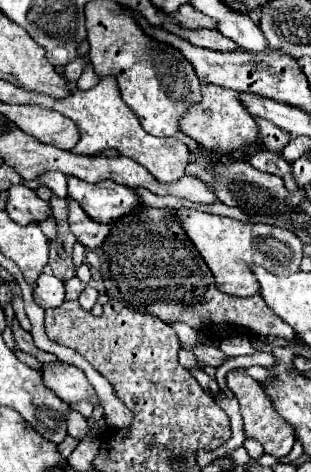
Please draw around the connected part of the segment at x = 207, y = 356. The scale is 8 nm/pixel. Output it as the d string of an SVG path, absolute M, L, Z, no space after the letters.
M196 346L192 350L196 354L196 358L206 364L206 366L212 366L212 368L218 368L224 364L224 360L228 360L228 356L218 348L218 346Z

